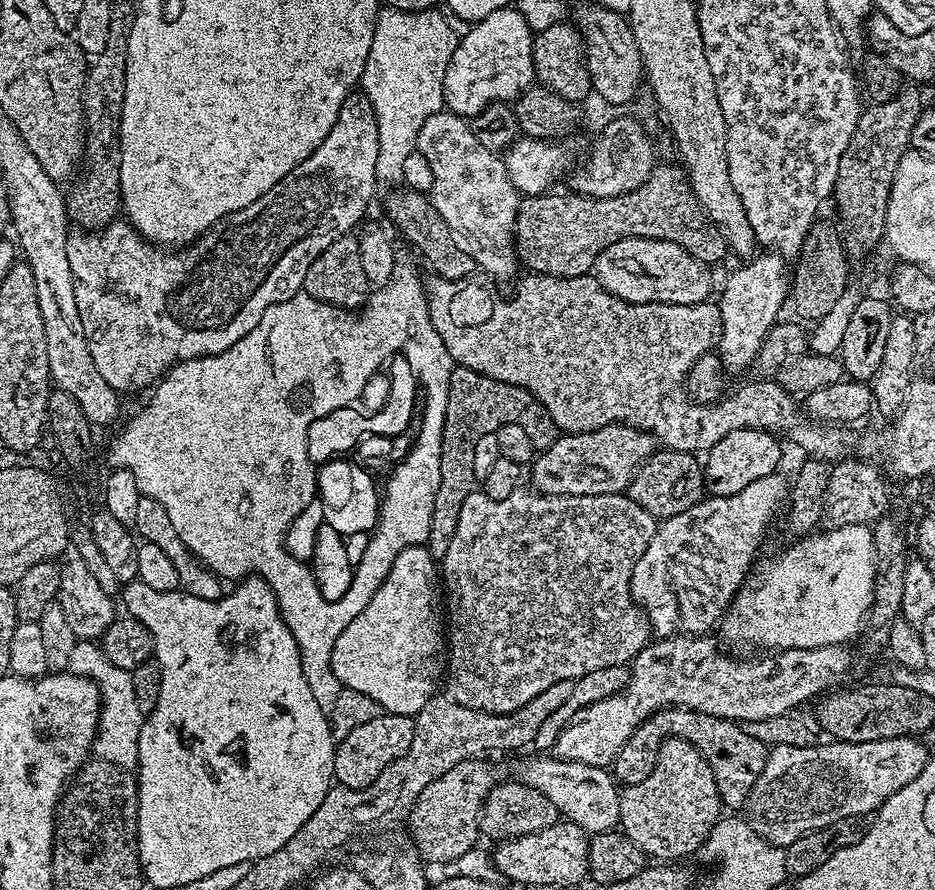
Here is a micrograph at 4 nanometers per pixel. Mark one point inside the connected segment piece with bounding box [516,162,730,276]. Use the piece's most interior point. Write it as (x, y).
(555, 235)

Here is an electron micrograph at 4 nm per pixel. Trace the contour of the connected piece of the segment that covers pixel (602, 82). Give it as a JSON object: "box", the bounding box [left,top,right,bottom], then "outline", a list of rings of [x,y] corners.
{"box":[575,3,645,104],"outline":[[[599,3],[584,4],[576,12],[575,23],[580,30],[580,36],[584,39],[584,61],[588,63],[588,73],[592,79],[592,91],[598,97],[601,96],[608,104],[628,104],[636,96],[640,88],[640,80],[645,79],[644,63],[638,50],[638,42],[634,42],[632,28],[628,25],[627,15],[623,12],[615,12],[609,8],[600,7]]]}

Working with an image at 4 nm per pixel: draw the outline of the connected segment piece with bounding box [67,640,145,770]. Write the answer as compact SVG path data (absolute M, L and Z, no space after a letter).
M91 640L76 641L67 671L93 680L100 691L100 721L96 727L95 759L105 760L119 768L135 769L138 762L138 738L145 716L138 710L138 698L134 698L132 674L122 670L122 666L114 666L114 662L106 658L99 643Z

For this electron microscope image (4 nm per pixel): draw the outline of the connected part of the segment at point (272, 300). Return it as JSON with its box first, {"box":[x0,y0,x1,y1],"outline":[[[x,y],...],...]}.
{"box":[66,94,378,394],"outline":[[[353,94],[342,102],[334,130],[326,134],[322,146],[306,162],[294,166],[258,202],[250,202],[250,206],[219,220],[190,246],[165,250],[145,240],[124,218],[117,218],[99,230],[73,231],[66,242],[66,258],[70,258],[74,278],[74,299],[78,301],[78,318],[82,318],[90,358],[94,358],[94,366],[98,366],[102,378],[118,394],[135,388],[151,389],[174,365],[222,354],[234,342],[246,338],[270,306],[286,302],[303,289],[306,270],[310,270],[314,258],[330,242],[349,235],[365,219],[364,211],[378,186],[377,166],[376,115],[367,96]]]}

